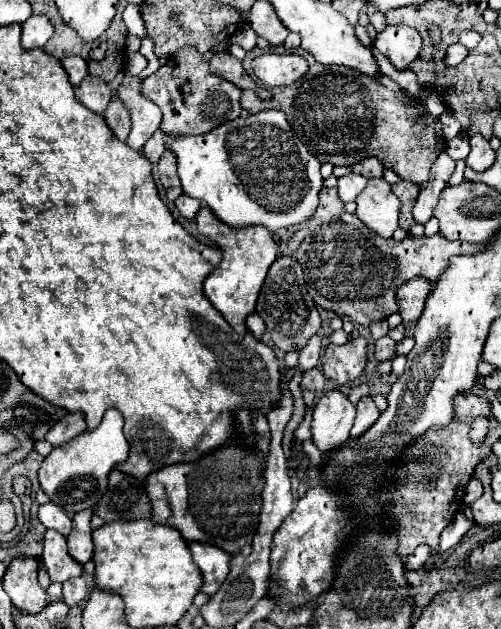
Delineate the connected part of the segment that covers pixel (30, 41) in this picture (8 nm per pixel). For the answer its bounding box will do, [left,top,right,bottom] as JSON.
[21,16,53,50]

